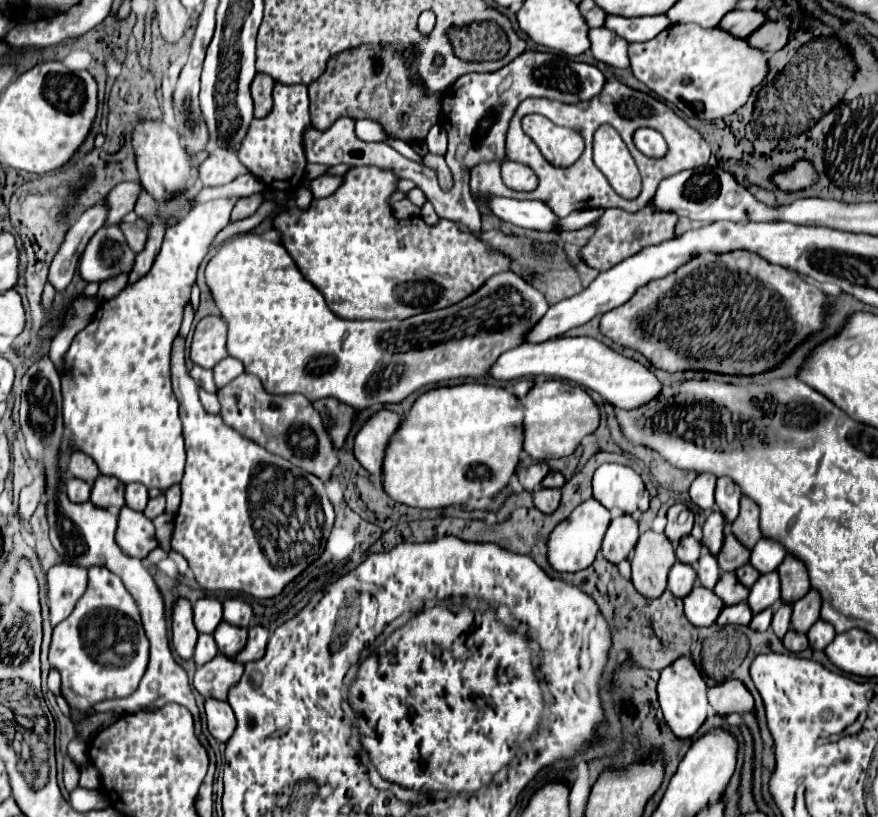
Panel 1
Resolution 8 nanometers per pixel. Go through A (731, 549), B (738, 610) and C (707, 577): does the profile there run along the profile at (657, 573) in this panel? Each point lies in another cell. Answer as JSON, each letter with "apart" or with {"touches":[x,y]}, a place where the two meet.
{"A":"apart","B":"apart","C":"apart"}

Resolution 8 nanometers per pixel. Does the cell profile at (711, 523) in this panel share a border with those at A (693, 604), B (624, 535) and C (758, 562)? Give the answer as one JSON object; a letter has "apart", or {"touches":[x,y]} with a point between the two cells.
{"A":"apart","B":"apart","C":"apart"}

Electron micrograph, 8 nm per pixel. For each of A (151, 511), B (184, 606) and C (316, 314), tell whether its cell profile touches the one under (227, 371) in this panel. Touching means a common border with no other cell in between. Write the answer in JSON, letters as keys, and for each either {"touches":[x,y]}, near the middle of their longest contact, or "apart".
{"A":"apart","B":"apart","C":{"touches":[239,361]}}

